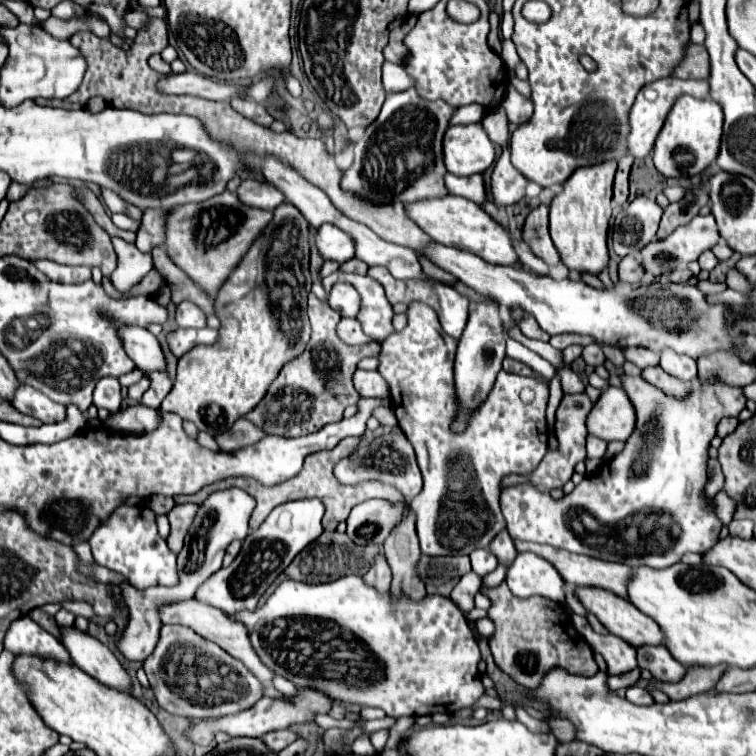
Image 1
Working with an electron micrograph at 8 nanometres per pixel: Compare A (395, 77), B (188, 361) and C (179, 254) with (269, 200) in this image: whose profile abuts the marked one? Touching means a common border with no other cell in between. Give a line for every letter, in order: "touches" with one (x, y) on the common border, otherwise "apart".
A: apart
B: touches (279, 205)
C: touches (249, 205)

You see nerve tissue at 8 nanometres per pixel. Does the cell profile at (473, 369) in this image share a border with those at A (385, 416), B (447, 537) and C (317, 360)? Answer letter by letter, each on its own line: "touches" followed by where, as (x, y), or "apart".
A: apart
B: touches (453, 375)
C: apart

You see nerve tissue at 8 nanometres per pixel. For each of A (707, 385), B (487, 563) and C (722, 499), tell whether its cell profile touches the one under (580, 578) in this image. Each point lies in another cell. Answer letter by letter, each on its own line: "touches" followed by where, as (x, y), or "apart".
A: touches (575, 552)
B: apart
C: apart

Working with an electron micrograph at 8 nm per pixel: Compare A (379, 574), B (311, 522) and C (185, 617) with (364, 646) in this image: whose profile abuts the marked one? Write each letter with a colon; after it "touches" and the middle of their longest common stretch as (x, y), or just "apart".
A: touches (372, 586)
B: touches (241, 609)
C: touches (249, 643)

